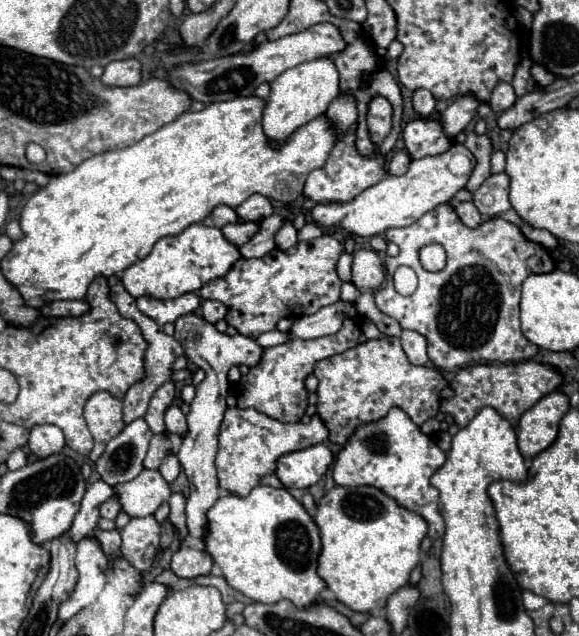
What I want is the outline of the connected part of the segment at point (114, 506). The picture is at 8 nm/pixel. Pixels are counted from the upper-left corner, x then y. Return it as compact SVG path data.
M111 496L105 504L101 504L101 516L103 518L111 518L115 520L115 516L121 512L121 504L117 500L117 496Z

